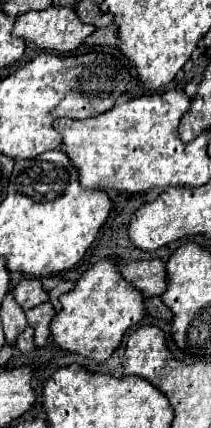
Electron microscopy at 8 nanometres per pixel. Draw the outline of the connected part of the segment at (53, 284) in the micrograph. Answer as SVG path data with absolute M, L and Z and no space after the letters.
M45 277L45 279L43 279L43 289L45 289L47 295L49 295L49 303L51 303L57 311L61 309L59 295L71 291L73 287L75 287L73 281L65 281L65 279L59 279L59 277Z

